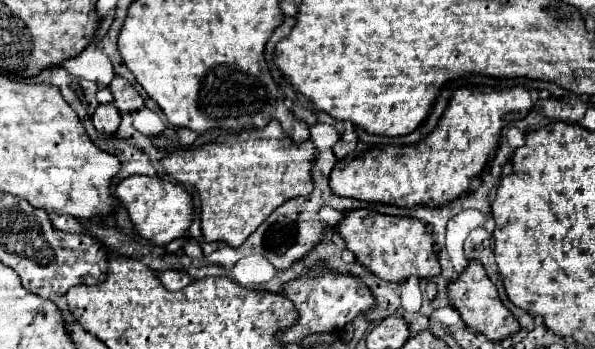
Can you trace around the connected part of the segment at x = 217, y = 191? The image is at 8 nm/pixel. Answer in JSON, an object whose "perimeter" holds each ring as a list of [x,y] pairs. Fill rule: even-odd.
{"perimeter":[[[272,120],[262,130],[248,130],[242,134],[220,135],[216,141],[192,150],[176,150],[160,160],[164,170],[180,184],[198,190],[202,200],[202,234],[206,242],[226,242],[230,246],[240,246],[278,206],[296,196],[306,196],[312,192],[312,160],[316,148],[312,140],[304,144],[290,142],[290,136],[282,130],[280,122]]]}

